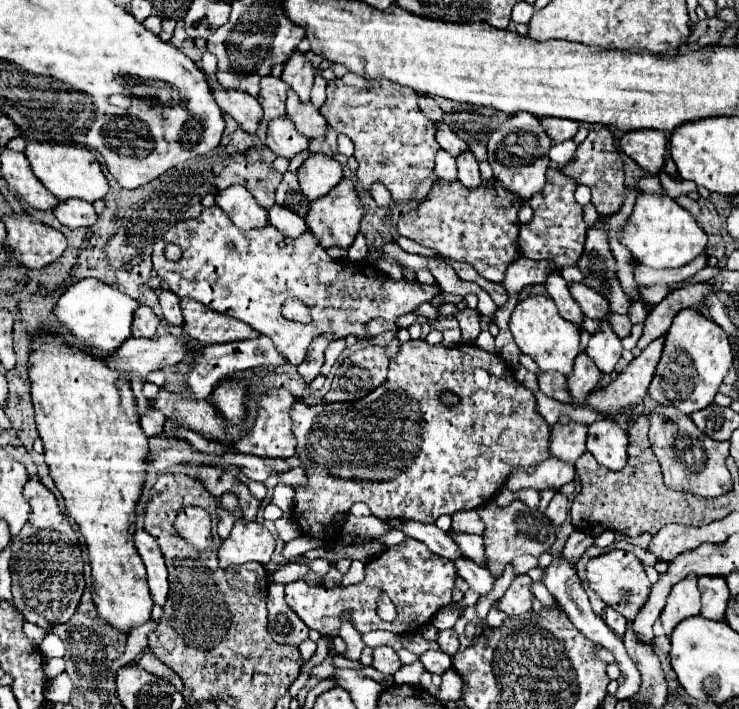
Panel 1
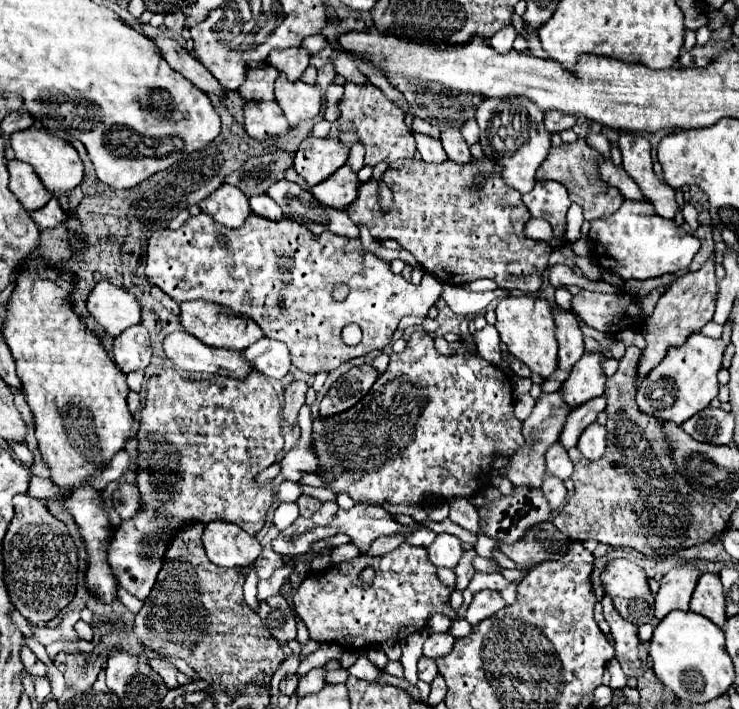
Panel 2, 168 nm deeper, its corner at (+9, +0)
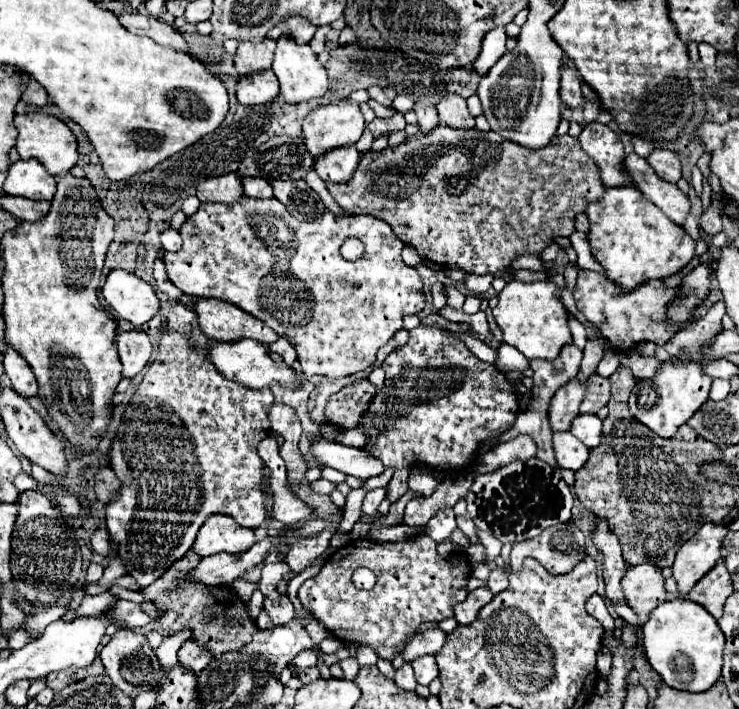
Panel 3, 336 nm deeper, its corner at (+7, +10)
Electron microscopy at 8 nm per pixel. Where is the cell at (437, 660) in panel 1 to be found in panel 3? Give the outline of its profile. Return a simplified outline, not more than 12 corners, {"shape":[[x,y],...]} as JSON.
{"shape":[[435,655],[417,657],[411,665],[415,679],[429,685],[439,677]]}

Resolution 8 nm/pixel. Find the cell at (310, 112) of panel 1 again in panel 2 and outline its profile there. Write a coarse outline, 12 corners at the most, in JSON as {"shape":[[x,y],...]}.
{"shape":[[283,73],[275,81],[275,99],[291,127],[317,117],[321,91]]}

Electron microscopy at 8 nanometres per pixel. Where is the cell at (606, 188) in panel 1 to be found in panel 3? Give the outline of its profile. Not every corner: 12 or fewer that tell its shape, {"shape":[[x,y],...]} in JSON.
{"shape":[[417,131],[331,197],[477,275],[605,195],[579,139]]}

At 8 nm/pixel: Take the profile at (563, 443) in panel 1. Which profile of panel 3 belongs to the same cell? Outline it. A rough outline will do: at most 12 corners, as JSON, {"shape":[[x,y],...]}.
{"shape":[[593,373],[579,413],[597,413],[609,401],[609,379]]}

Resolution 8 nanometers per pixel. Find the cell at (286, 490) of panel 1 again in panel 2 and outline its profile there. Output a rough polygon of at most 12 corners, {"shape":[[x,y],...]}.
{"shape":[[285,481],[277,499],[297,501],[301,495],[301,483]]}

